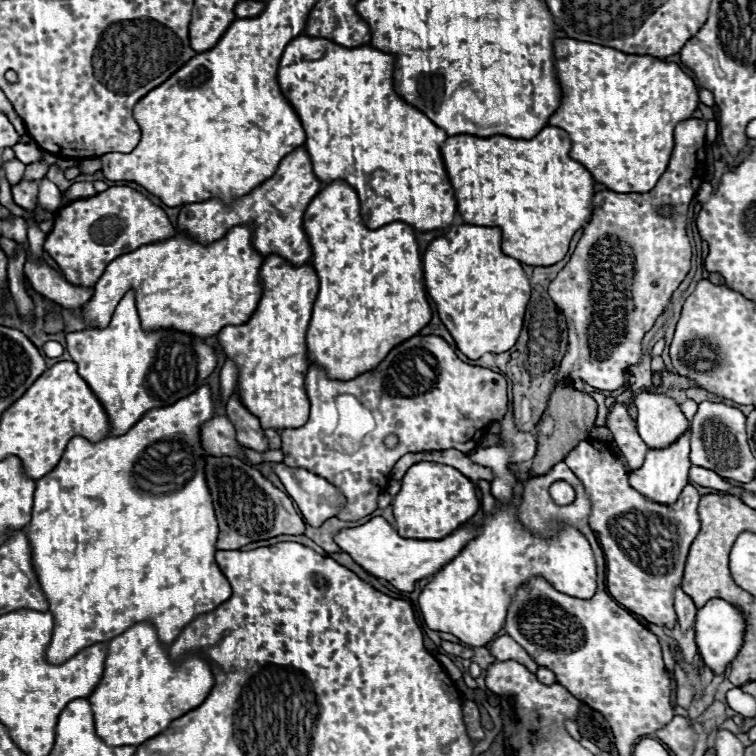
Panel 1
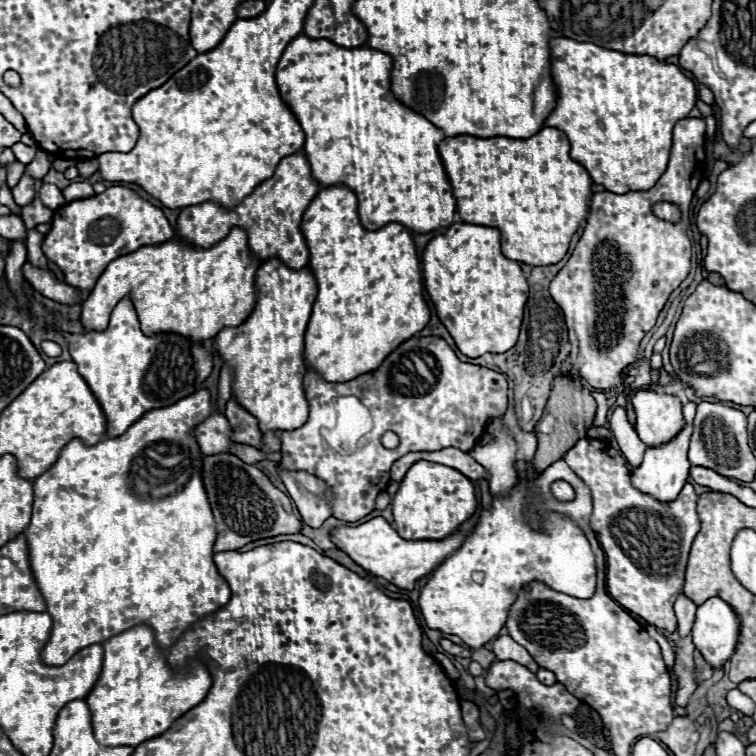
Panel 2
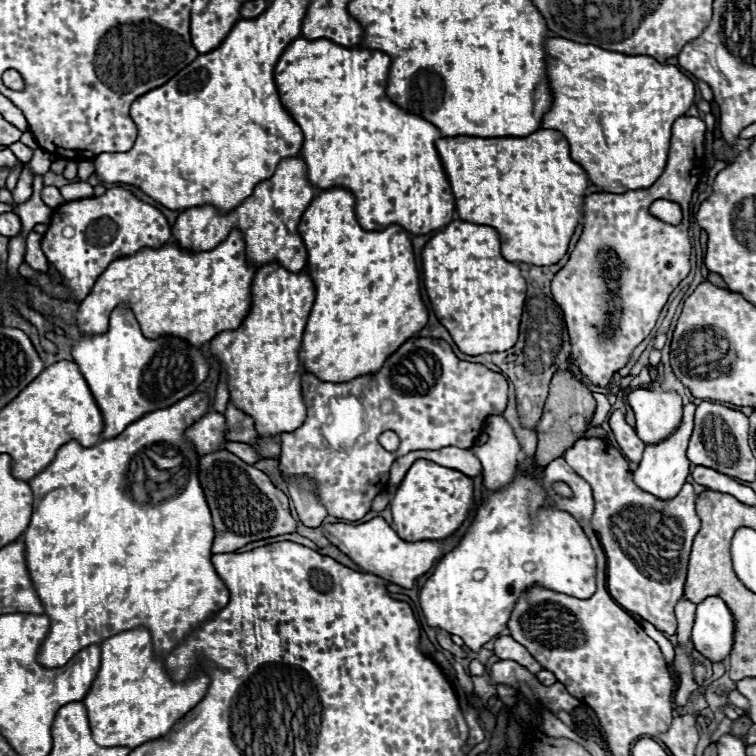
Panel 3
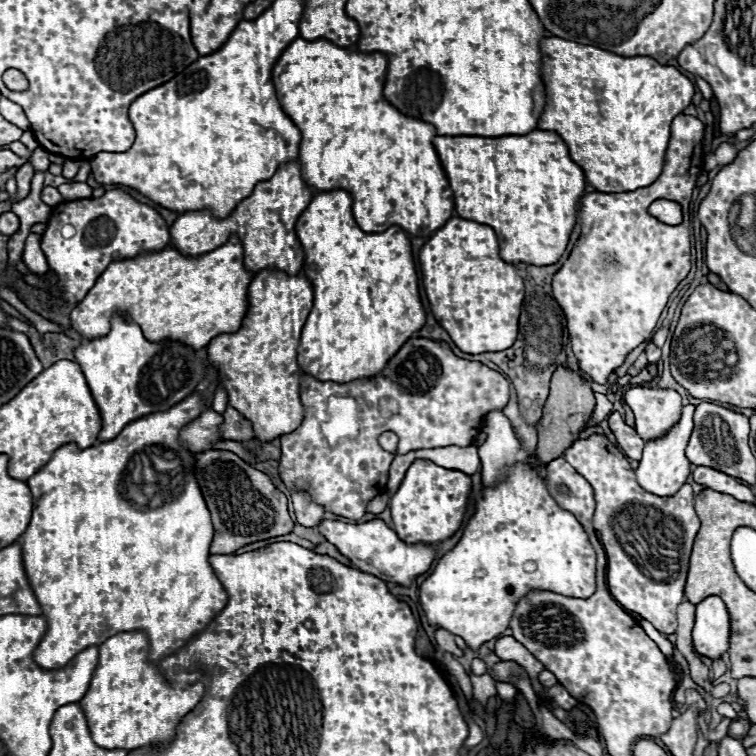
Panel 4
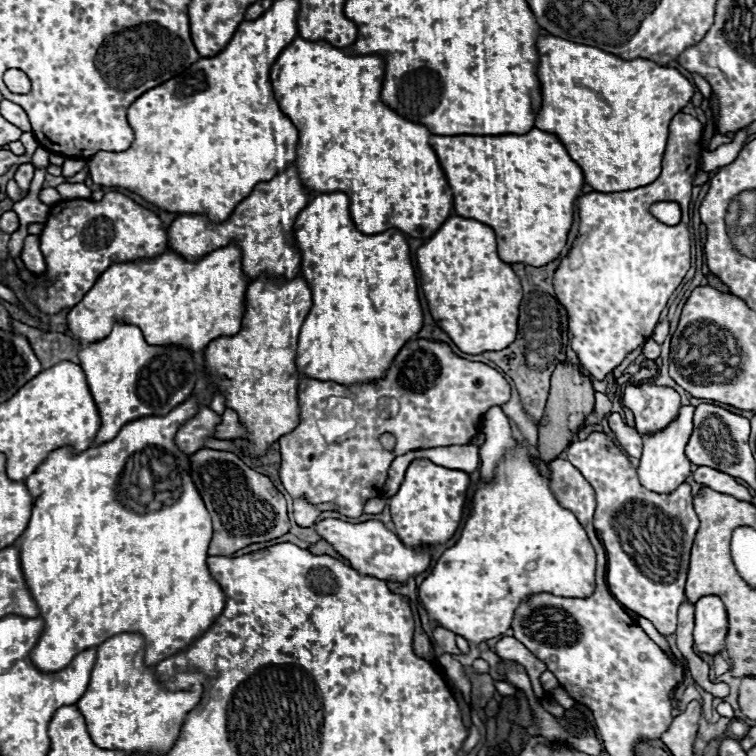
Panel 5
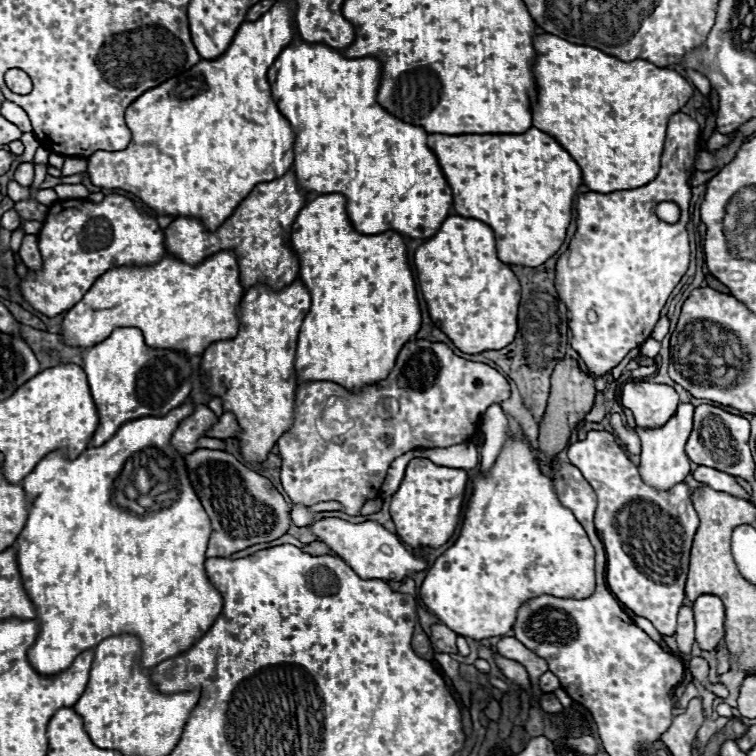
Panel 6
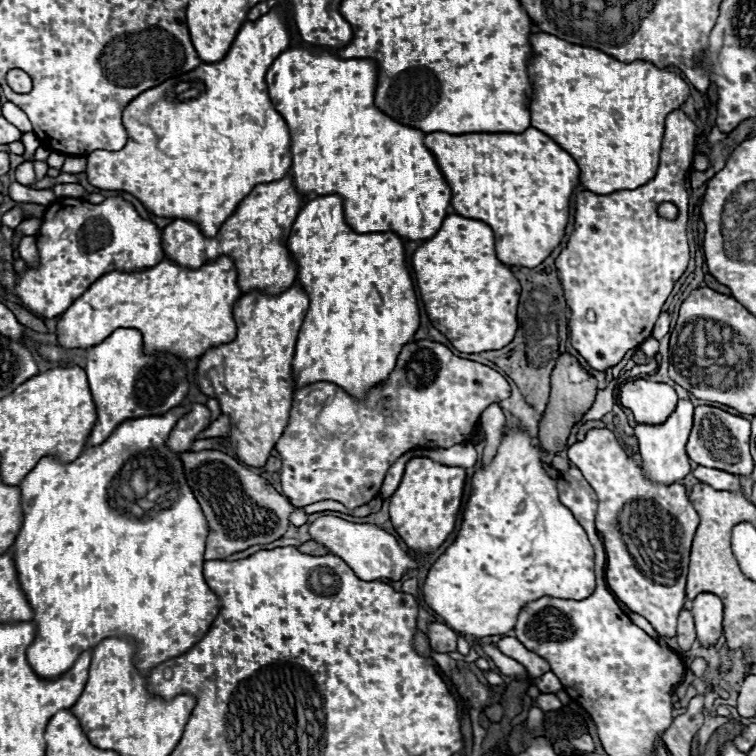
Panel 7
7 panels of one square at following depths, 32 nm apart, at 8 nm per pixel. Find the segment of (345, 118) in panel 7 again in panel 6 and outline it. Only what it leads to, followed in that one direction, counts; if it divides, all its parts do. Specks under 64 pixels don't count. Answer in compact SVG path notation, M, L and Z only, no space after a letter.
M296 40L292 42L270 66L268 70L268 84L270 84L270 92L272 98L278 106L278 110L286 116L286 120L290 122L292 130L294 130L294 172L296 172L296 180L298 186L304 192L316 192L316 194L344 194L346 196L346 212L348 212L348 220L352 222L354 230L360 234L378 234L378 232L386 232L386 230L396 230L402 236L408 238L430 238L438 232L438 228L442 226L442 222L448 218L450 214L450 206L452 206L452 190L448 188L448 182L438 166L438 160L434 156L434 152L426 146L426 136L428 132L412 126L412 124L404 124L402 120L390 116L384 108L378 106L376 102L376 94L378 94L378 82L380 80L380 62L376 58L346 58L342 56L338 50L326 46L326 44L310 44L310 42L302 42Z

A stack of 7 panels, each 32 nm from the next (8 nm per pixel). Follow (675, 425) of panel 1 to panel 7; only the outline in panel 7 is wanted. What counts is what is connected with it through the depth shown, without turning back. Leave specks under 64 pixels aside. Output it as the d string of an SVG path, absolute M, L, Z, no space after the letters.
M638 378L624 382L620 388L620 404L630 408L636 416L636 422L642 424L662 424L662 420L674 412L676 402L678 396L674 388L664 382Z

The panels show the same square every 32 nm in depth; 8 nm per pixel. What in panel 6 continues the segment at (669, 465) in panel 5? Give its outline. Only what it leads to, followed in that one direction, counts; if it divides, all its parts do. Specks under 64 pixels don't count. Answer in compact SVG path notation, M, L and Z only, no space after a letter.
M682 402L678 406L676 414L660 428L636 428L636 434L642 442L642 462L640 462L640 474L642 480L654 488L672 488L674 484L684 482L684 478L690 474L690 460L684 452L686 440L693 428L694 406L690 402Z

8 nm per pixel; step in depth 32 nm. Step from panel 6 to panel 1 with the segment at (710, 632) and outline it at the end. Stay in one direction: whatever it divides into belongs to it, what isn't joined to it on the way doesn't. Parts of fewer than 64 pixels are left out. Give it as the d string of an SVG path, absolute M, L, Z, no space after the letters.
M712 598L702 608L698 608L696 624L694 624L694 640L696 640L696 646L698 646L704 662L708 664L708 668L712 668L712 672L724 674L726 666L740 652L742 638L744 638L744 628L746 628L744 614L736 606L728 604L722 598Z

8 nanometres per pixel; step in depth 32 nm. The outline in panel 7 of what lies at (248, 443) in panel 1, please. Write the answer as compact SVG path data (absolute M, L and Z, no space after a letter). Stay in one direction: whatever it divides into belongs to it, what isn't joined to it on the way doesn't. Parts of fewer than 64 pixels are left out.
M220 416L218 420L214 420L206 430L202 430L196 440L202 440L202 438L220 438L220 436L226 436L226 432L230 430L230 420L228 416Z

